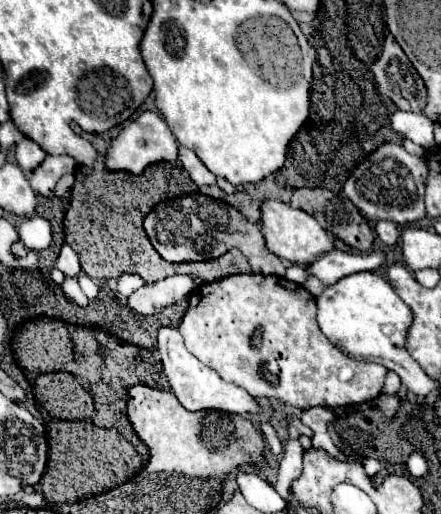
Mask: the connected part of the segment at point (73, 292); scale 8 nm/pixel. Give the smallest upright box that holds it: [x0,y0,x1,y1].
[61,277,89,307]

